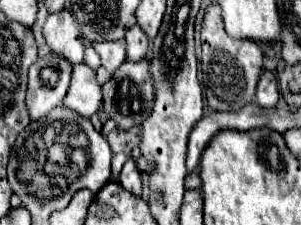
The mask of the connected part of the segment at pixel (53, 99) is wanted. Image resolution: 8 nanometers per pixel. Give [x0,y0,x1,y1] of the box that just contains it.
[25,53,71,121]

